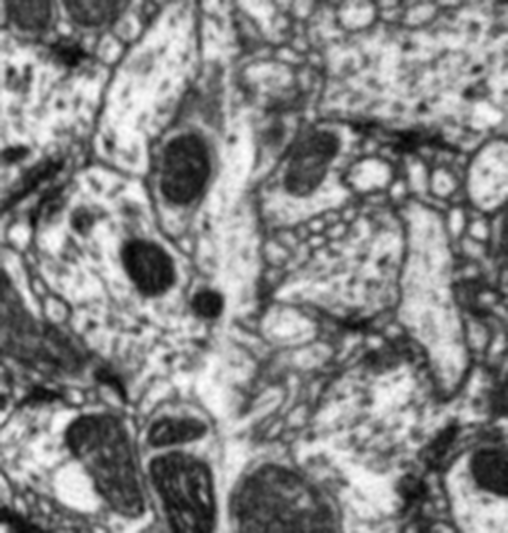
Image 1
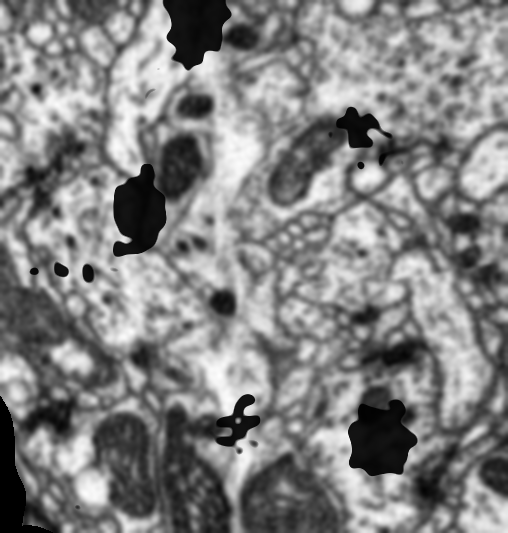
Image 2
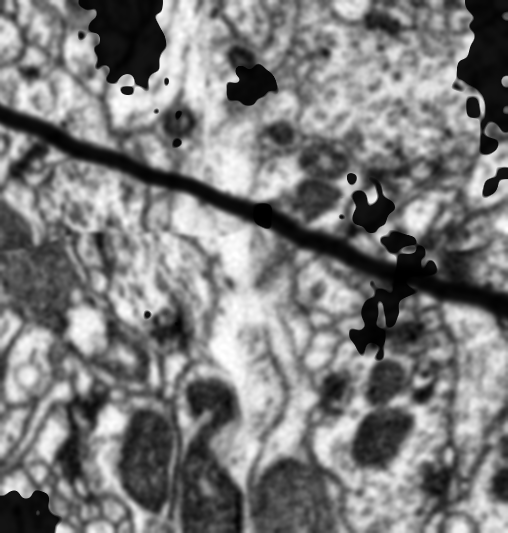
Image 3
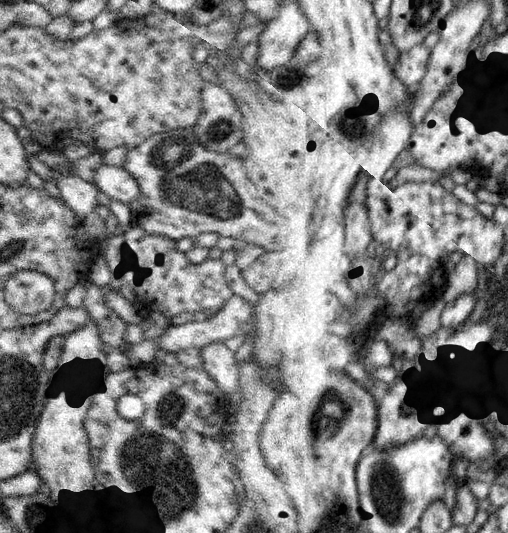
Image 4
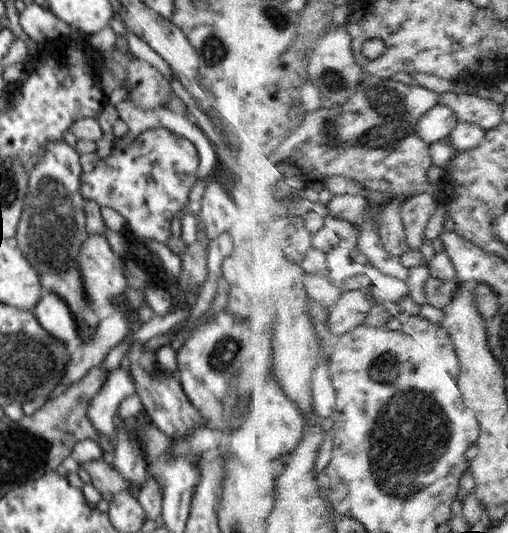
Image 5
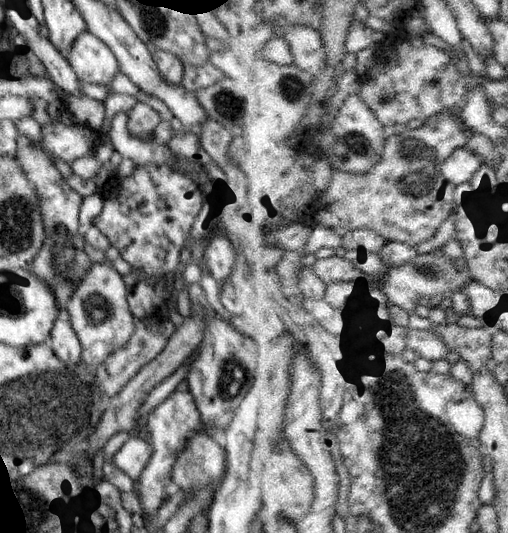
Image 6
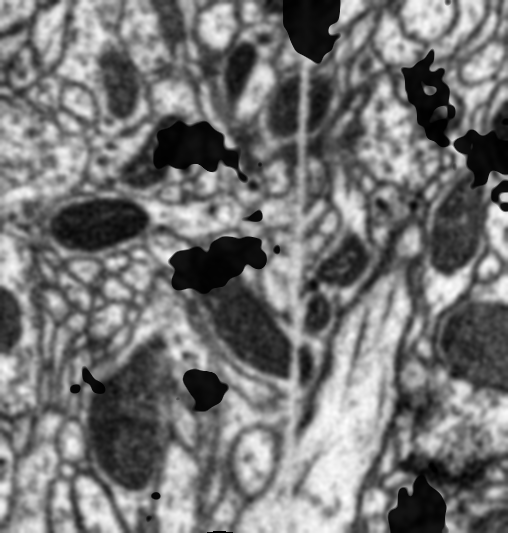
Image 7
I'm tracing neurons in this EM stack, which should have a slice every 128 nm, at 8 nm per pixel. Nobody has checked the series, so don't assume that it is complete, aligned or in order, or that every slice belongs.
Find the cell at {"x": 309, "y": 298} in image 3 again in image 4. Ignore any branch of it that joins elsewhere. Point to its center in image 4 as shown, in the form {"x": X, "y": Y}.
{"x": 193, "y": 334}

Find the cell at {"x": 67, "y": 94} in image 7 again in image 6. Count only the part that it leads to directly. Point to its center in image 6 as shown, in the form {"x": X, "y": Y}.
{"x": 461, "y": 168}

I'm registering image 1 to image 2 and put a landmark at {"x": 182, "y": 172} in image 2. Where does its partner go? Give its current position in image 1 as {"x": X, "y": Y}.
{"x": 192, "y": 171}

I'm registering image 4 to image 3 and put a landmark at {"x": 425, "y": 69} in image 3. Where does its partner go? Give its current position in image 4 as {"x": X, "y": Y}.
{"x": 85, "y": 63}

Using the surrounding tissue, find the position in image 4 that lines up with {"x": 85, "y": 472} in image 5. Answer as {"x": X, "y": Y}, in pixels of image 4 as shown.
{"x": 474, "y": 509}

